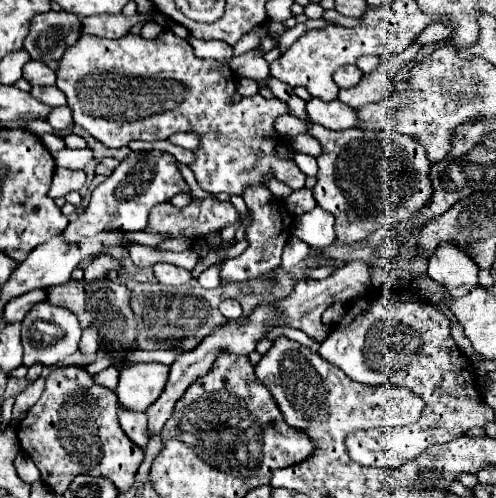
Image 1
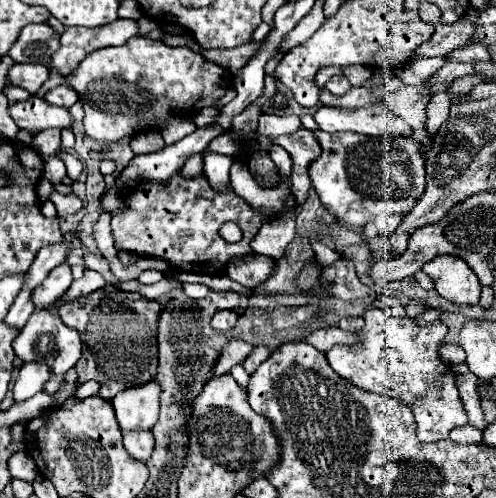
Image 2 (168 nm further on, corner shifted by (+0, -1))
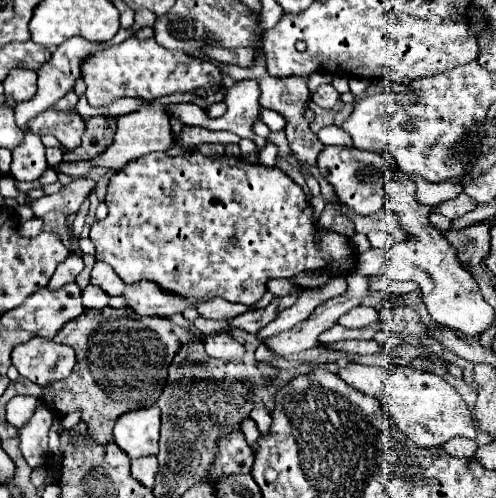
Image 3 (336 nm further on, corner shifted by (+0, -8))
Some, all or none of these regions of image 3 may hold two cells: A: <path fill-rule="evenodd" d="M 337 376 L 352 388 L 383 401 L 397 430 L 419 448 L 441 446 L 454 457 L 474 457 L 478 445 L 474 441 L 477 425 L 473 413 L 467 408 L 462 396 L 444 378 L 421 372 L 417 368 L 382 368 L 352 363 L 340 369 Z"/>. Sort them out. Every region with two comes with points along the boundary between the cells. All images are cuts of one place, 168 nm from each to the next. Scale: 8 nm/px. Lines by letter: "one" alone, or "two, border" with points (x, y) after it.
A: two, border (473, 440), (455, 436), (448, 439), (442, 446)

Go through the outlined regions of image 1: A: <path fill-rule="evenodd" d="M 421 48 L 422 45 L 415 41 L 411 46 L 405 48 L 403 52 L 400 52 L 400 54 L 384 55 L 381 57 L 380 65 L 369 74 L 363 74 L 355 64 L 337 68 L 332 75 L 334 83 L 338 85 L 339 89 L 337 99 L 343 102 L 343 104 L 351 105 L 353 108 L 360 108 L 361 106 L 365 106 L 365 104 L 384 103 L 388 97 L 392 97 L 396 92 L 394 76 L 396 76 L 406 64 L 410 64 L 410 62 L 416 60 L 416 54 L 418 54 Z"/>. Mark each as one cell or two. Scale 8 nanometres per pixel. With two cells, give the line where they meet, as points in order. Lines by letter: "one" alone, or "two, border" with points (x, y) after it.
A: two, border (363, 74), (357, 84), (339, 89)

